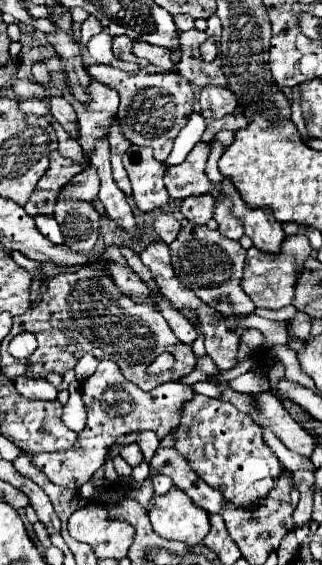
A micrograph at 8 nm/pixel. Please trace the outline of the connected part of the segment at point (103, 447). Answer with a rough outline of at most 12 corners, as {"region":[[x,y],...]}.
{"region":[[111,360],[81,384],[87,426],[67,452],[35,454],[51,482],[81,488],[133,430],[167,436],[191,386],[145,392]]}

